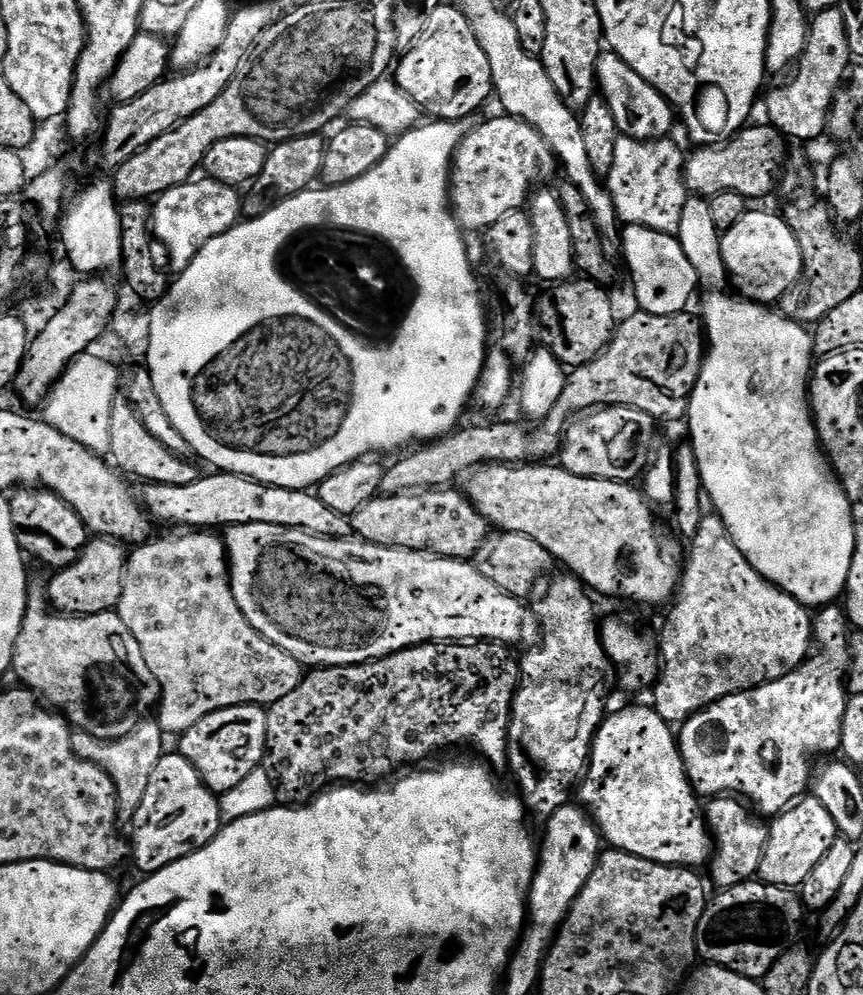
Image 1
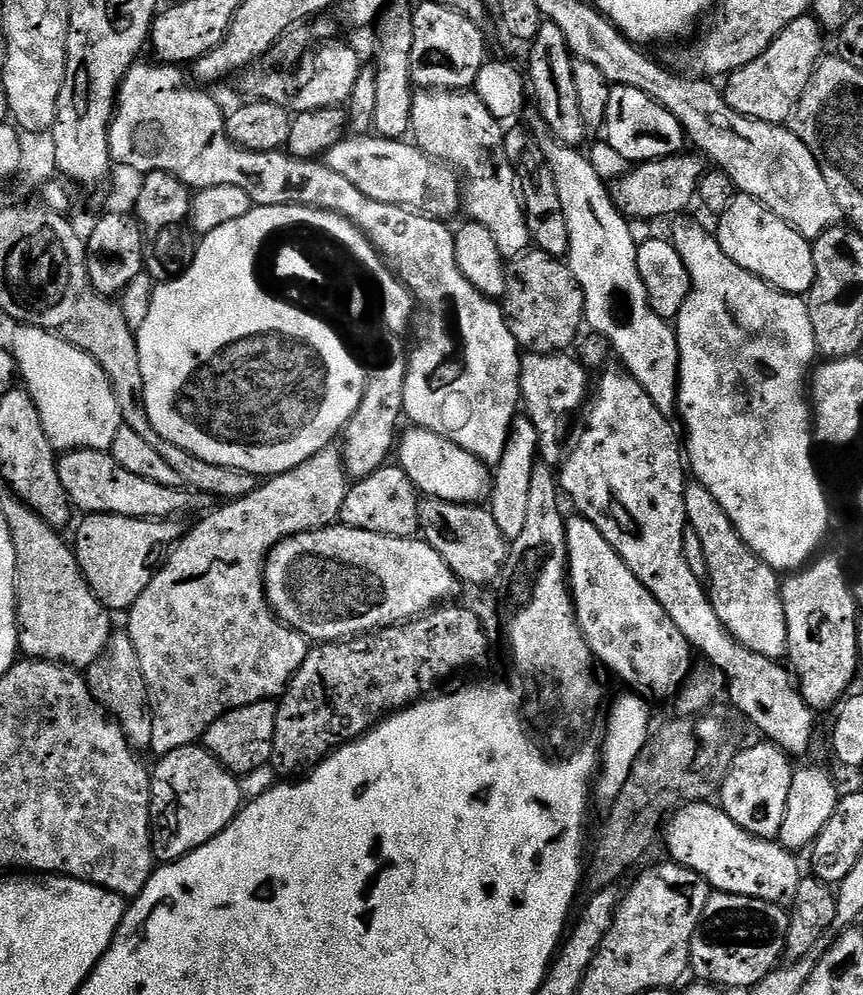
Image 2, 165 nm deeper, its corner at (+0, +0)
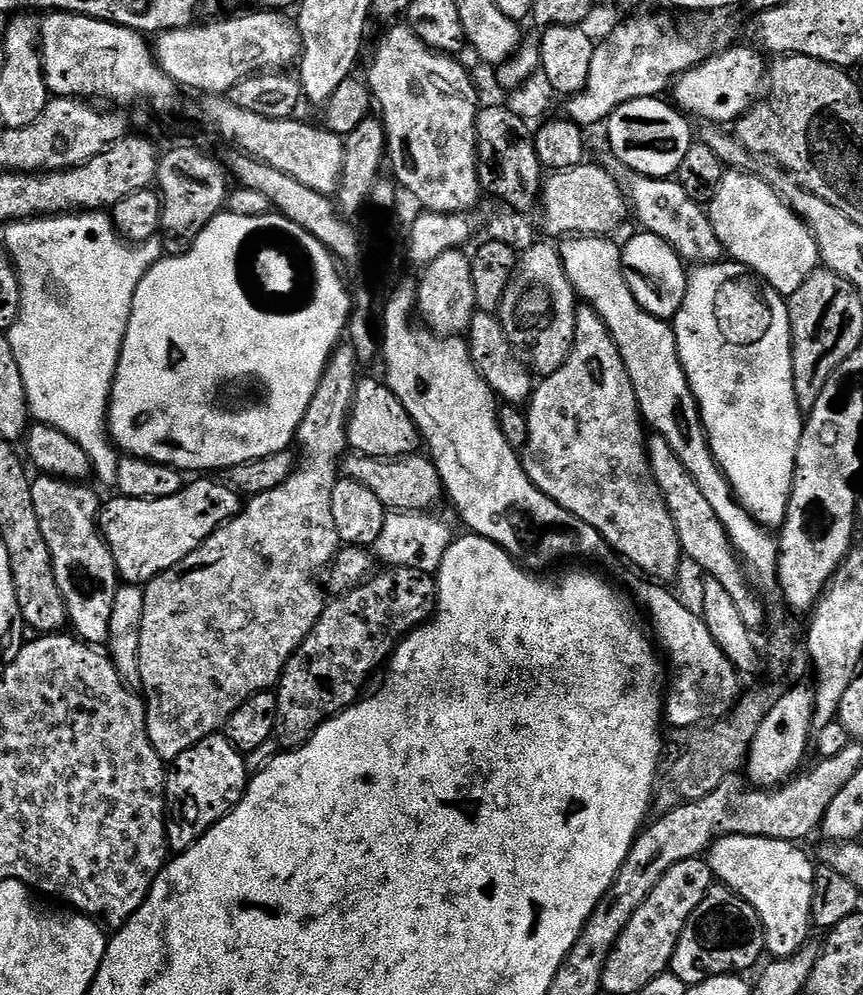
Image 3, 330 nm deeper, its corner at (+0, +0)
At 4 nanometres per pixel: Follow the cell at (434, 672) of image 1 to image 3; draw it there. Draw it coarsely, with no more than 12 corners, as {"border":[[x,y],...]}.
{"border":[[389,567],[329,599],[280,675],[300,748],[436,611],[436,576]]}

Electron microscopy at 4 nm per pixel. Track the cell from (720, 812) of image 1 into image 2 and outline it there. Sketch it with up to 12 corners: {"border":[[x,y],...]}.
{"border":[[777,744],[741,747],[718,804],[776,840],[794,764]]}

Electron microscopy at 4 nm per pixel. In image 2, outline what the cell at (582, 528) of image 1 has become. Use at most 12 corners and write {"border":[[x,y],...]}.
{"border":[[415,426],[398,467],[417,493],[477,506],[491,497],[489,465]]}

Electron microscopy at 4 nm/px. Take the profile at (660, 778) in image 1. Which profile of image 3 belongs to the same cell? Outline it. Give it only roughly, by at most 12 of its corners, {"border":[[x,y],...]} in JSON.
{"border":[[721,836],[713,877],[754,906],[772,958],[814,932],[817,865],[790,840]]}

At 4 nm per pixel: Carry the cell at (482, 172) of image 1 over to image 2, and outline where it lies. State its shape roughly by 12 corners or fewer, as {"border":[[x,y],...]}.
{"border":[[352,134],[326,163],[374,202],[445,222],[449,165],[407,139]]}

